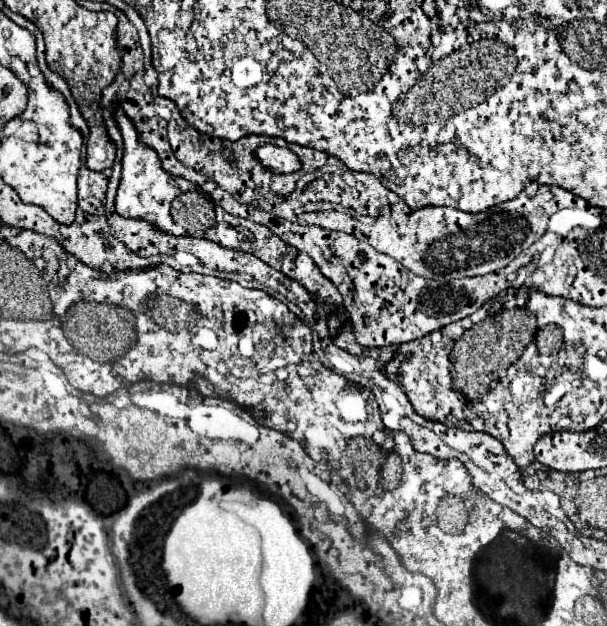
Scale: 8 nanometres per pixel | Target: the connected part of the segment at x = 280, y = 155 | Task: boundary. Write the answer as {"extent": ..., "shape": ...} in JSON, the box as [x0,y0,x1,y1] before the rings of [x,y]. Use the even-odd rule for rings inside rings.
{"extent":[257,145,301,173],"shape":[[[277,145],[259,147],[257,157],[261,159],[261,163],[265,167],[269,167],[271,171],[277,171],[277,173],[293,173],[301,167],[301,161],[297,159],[295,153],[291,153],[289,149],[277,147]]]}

